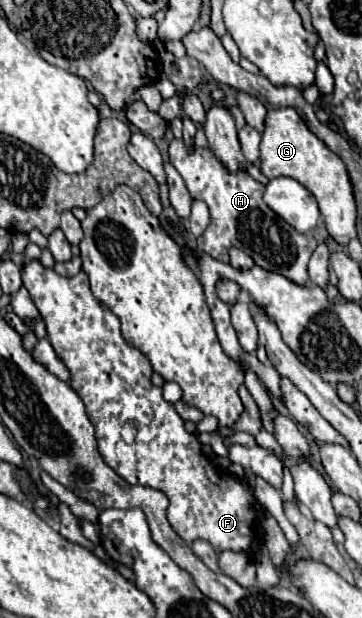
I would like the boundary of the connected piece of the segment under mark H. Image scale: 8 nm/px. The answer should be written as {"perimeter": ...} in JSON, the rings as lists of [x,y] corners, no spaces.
{"perimeter":[[[174,138],[168,146],[168,156],[172,166],[180,172],[186,188],[194,200],[202,200],[210,208],[212,222],[206,232],[198,238],[198,250],[212,256],[214,260],[228,262],[228,250],[232,246],[246,252],[260,268],[280,274],[298,286],[306,286],[308,280],[308,260],[316,250],[314,236],[300,234],[282,218],[278,218],[262,200],[264,186],[256,182],[248,172],[226,174],[222,164],[208,148],[190,148],[182,138]]]}

